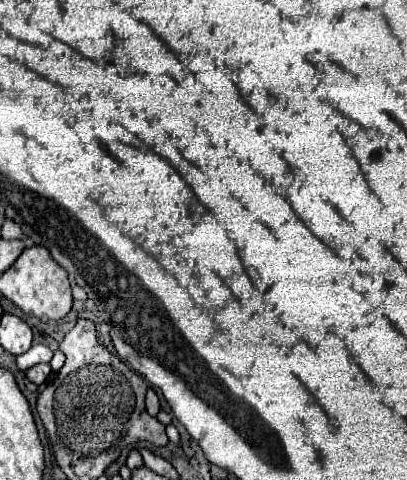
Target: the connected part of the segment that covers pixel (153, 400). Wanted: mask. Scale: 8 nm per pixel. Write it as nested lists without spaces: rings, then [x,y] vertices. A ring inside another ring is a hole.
[[[151,387],[145,396],[145,408],[151,416],[156,416],[161,409],[158,395]]]

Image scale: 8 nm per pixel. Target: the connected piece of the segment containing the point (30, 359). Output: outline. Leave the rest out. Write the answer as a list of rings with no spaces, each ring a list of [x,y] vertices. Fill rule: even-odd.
[[[35,344],[35,346],[31,346],[31,350],[27,350],[25,354],[17,356],[17,366],[19,366],[19,370],[25,372],[27,368],[31,368],[31,366],[35,366],[35,364],[51,362],[51,358],[53,358],[53,350],[51,350],[49,346],[45,346],[45,344]]]

